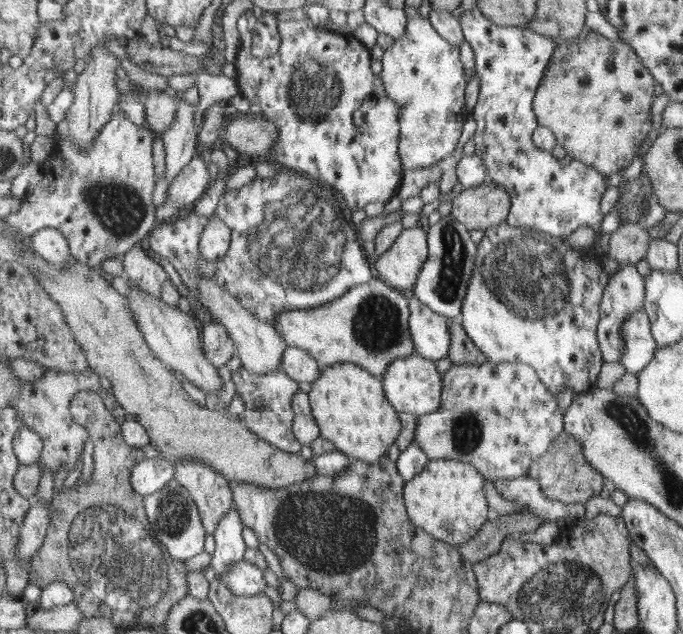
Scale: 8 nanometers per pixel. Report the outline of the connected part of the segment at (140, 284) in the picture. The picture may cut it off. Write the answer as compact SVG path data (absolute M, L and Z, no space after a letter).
M139 242L123 256L123 268L130 282L151 297L162 297L162 288L168 280L163 266L155 262L141 248Z

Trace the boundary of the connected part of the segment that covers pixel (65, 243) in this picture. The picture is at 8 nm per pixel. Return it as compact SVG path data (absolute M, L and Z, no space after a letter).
M55 227L38 230L33 236L32 247L47 262L59 269L69 268L75 259L70 252L70 244L67 237Z

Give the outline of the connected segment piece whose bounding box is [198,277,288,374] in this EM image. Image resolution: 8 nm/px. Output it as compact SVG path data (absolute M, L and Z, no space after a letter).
M201 277L198 282L198 298L203 307L210 313L210 317L215 319L217 324L225 327L225 330L235 341L237 356L242 362L242 367L255 374L269 374L269 372L283 371L283 353L288 348L288 344L279 334L272 324L267 324L256 318L243 303L233 298L232 292L223 285Z

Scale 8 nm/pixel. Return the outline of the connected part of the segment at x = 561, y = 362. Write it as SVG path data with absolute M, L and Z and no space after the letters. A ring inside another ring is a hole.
M505 221L488 228L479 243L478 268L463 304L463 329L488 361L530 365L555 396L568 386L576 394L593 390L605 364L598 326L602 316L600 303L611 276L601 268L601 257L589 247L578 250L560 238L528 226L511 226Z

